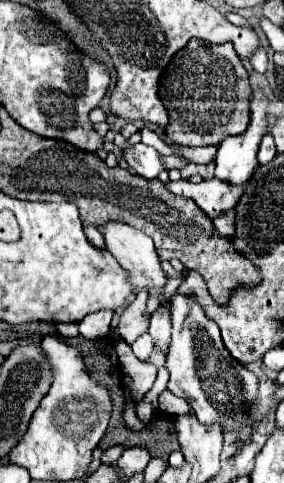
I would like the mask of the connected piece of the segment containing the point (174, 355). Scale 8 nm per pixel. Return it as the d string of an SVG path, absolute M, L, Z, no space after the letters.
M175 295L171 301L173 339L165 367L169 371L167 389L183 397L203 425L217 421L227 429L239 429L245 423L247 409L257 397L257 377L239 365L225 349L219 327L209 321L203 307L191 295Z

